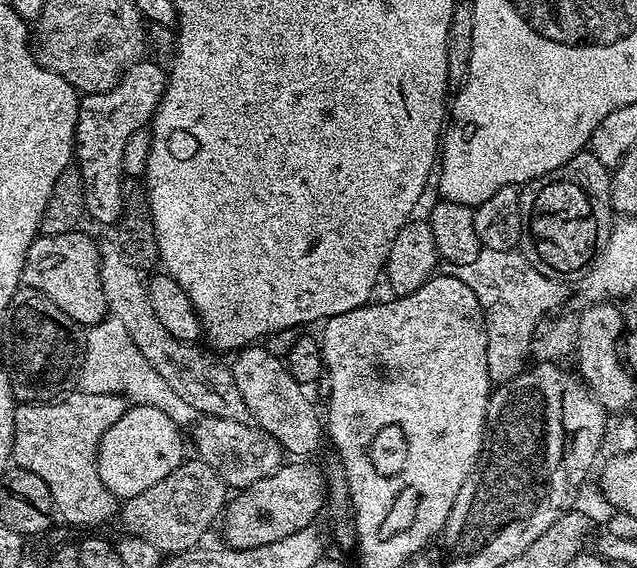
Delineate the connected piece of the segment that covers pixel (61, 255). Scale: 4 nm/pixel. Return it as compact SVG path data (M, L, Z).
M76 229L56 235L38 234L29 245L22 282L39 291L69 316L80 328L88 329L109 315L105 301L105 289L101 289L99 272L99 243Z

